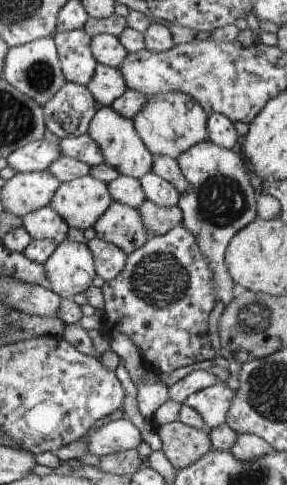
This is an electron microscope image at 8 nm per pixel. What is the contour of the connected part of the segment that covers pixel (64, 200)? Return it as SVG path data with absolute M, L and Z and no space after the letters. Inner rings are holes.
M89 174L60 183L48 206L57 212L69 227L86 230L113 203L106 183Z

